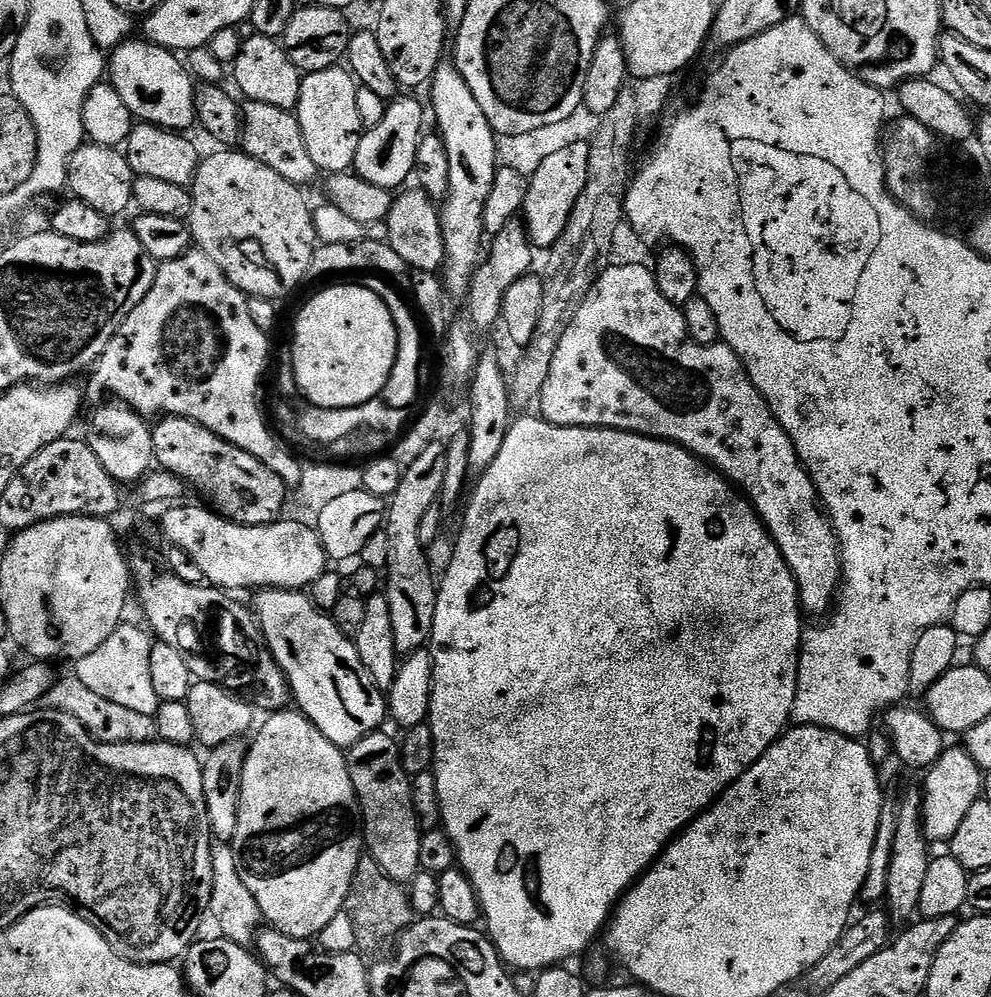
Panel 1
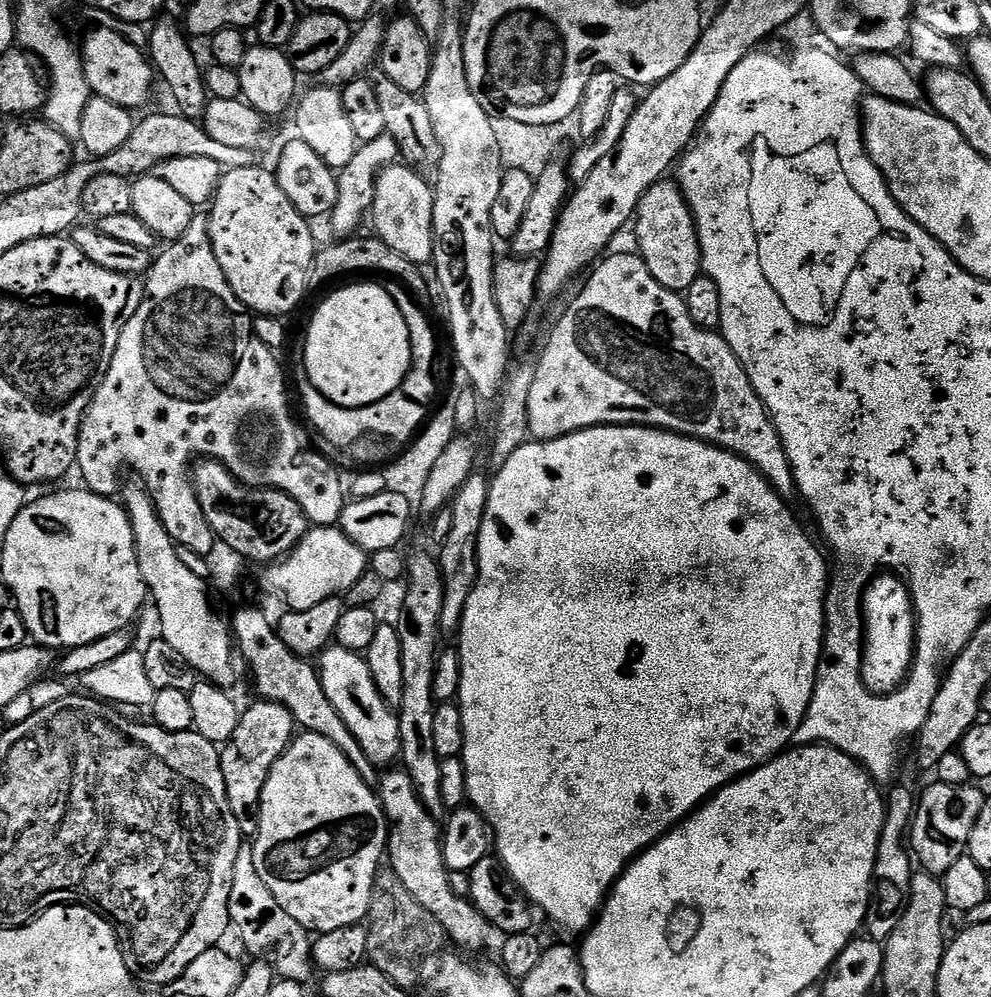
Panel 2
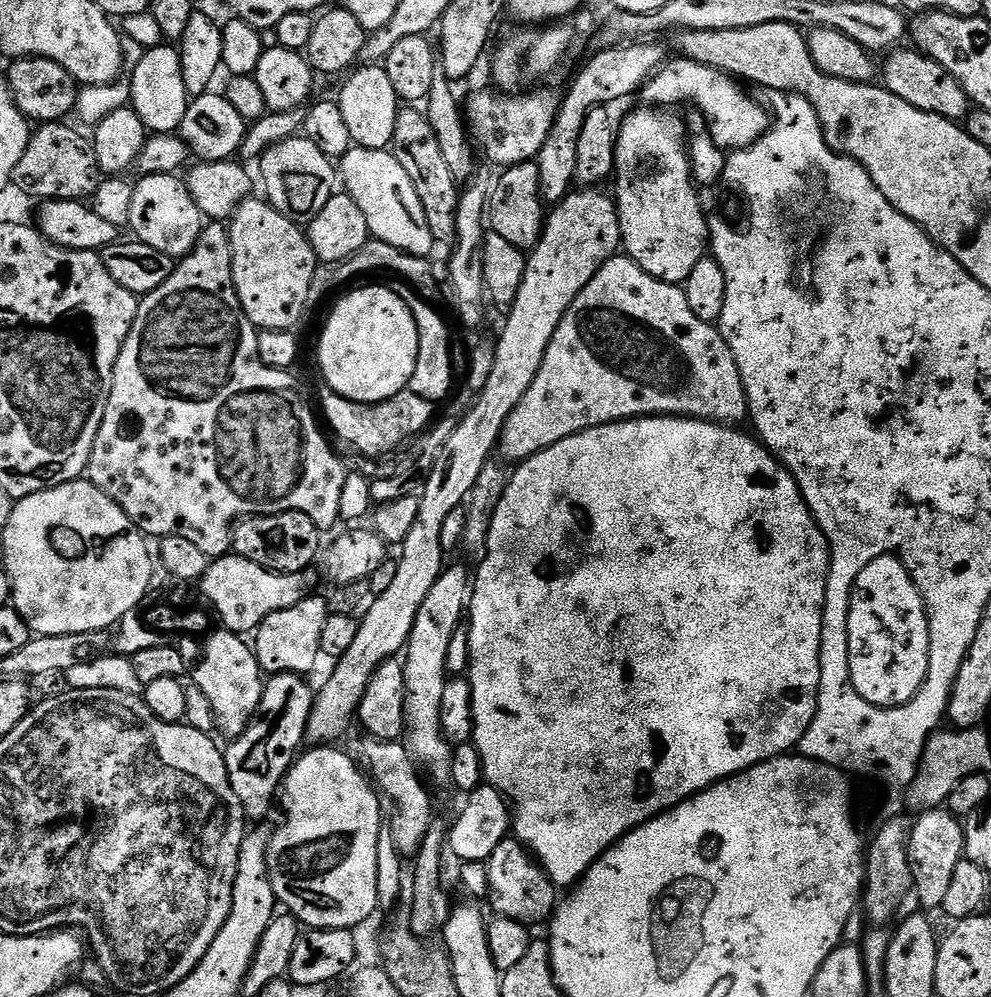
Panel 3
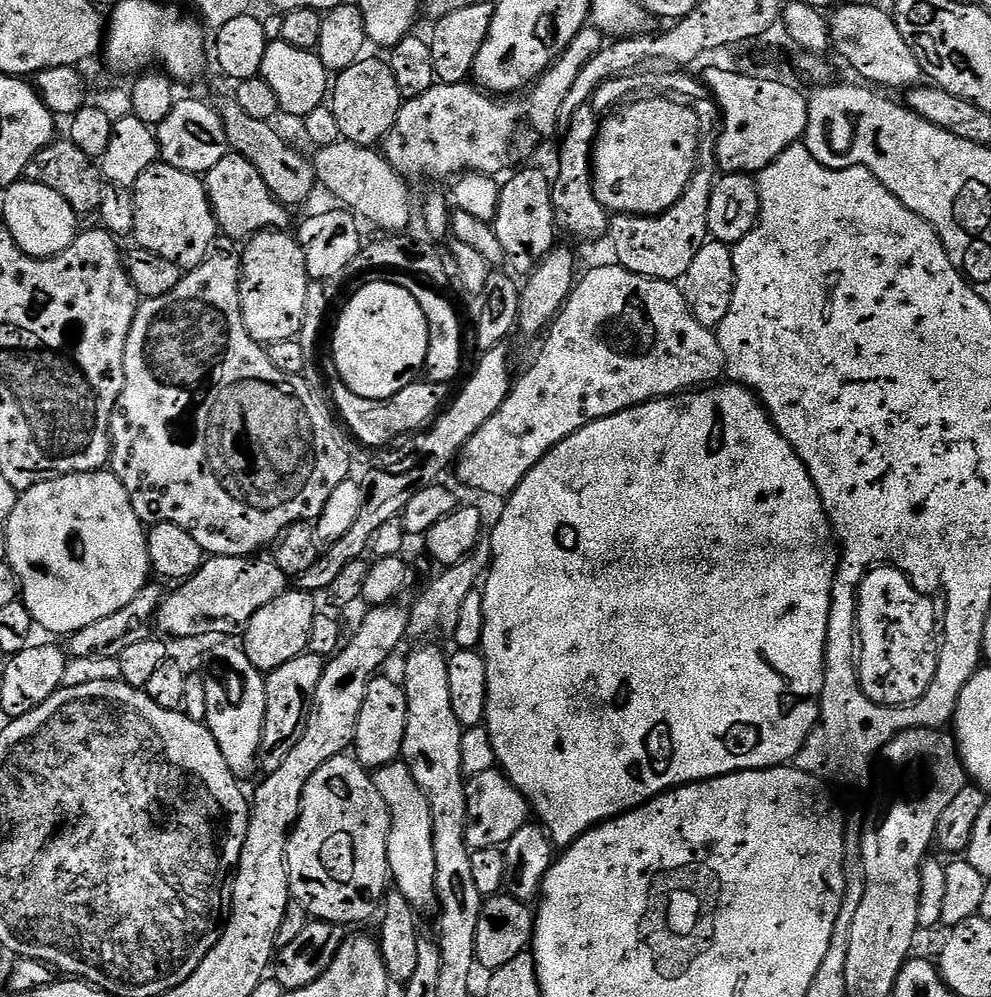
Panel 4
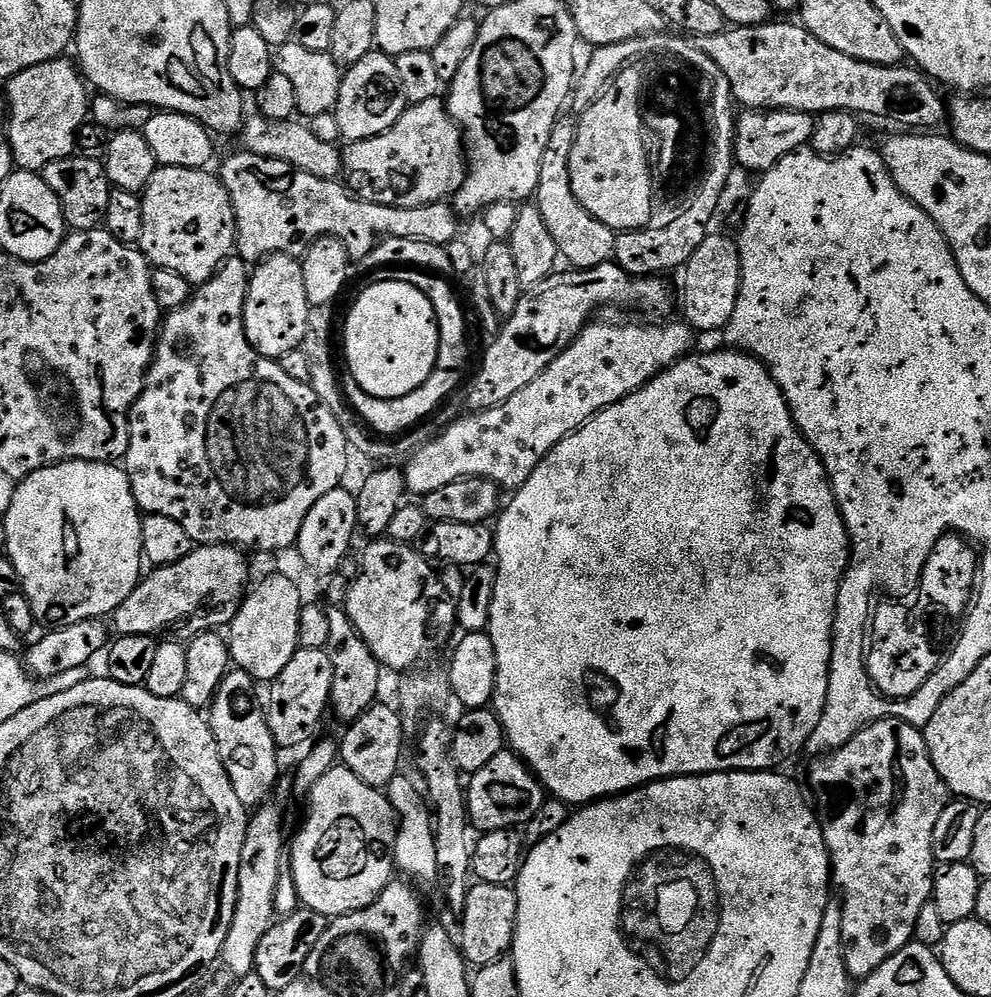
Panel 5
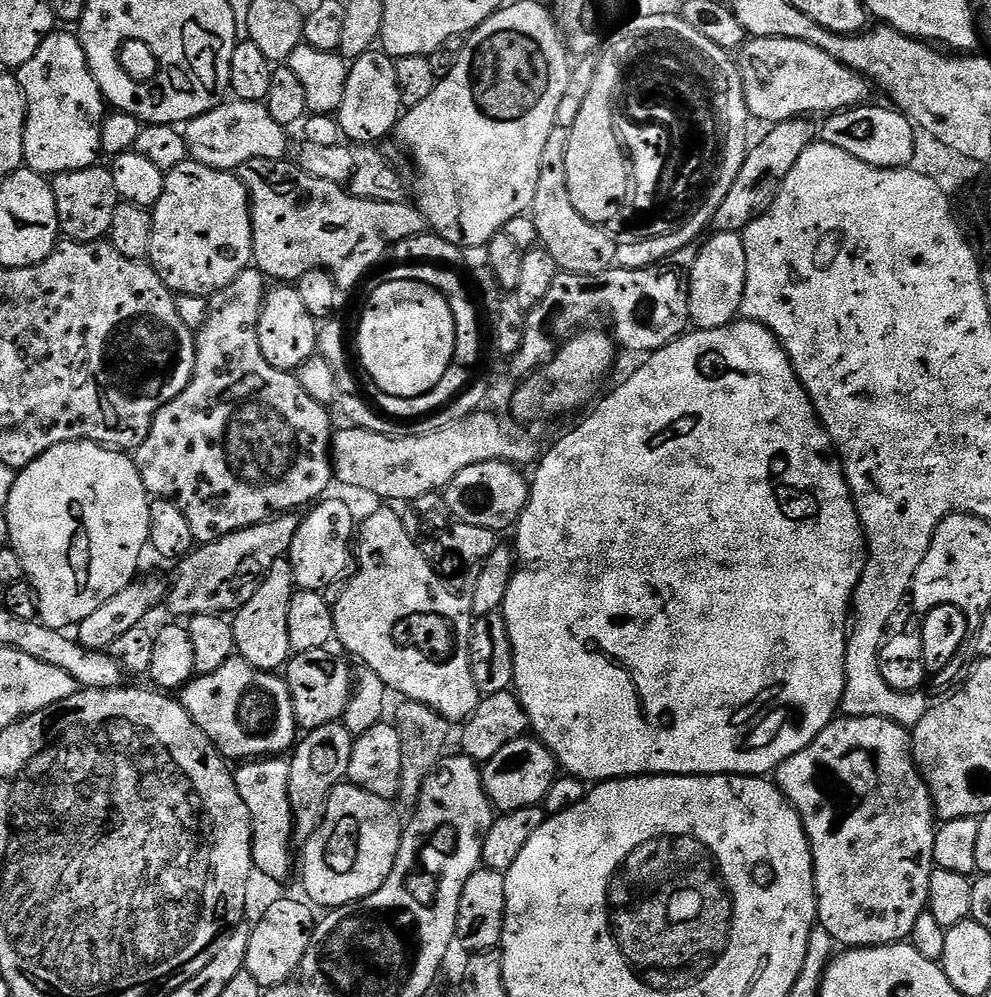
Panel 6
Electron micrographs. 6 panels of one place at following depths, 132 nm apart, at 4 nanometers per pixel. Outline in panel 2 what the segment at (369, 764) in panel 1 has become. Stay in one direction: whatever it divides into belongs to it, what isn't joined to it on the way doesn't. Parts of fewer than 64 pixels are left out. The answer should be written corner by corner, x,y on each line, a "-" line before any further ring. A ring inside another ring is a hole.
388,770
379,777
378,801
383,819
392,829
386,835
386,864
392,867
391,875
412,895
420,905
443,926
447,939
460,948
480,948
490,933
483,916
472,907
463,895
452,892
448,867
441,858
441,829
435,824
433,813
425,808
407,772

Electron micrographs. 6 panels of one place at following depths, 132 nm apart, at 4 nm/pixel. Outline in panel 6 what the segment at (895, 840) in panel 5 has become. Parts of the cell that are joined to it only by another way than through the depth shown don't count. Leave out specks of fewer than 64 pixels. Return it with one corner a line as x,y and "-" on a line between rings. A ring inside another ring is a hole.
844,716
833,719
831,724
824,727
822,734
814,738
812,744
807,744
802,750
798,750
798,754
786,758
786,762
776,767
774,782
782,790
785,798
799,810
808,835
808,843
812,845
812,865
816,883
816,915
819,927
825,928
830,938
845,949
876,948
880,944
899,944
907,941
914,930
914,922
918,922
918,914
925,912
928,906
938,829
938,817
936,809
932,807
932,795
912,760
912,738
909,729
881,716

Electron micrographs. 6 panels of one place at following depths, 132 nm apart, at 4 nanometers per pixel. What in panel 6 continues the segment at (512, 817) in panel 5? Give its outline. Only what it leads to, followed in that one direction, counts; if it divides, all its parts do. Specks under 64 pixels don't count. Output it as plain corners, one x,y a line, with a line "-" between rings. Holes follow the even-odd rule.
525,734
514,742
506,742
494,758
483,761
482,775
488,801
497,813
513,812
543,805
550,786
556,781
558,765
552,751
541,740

